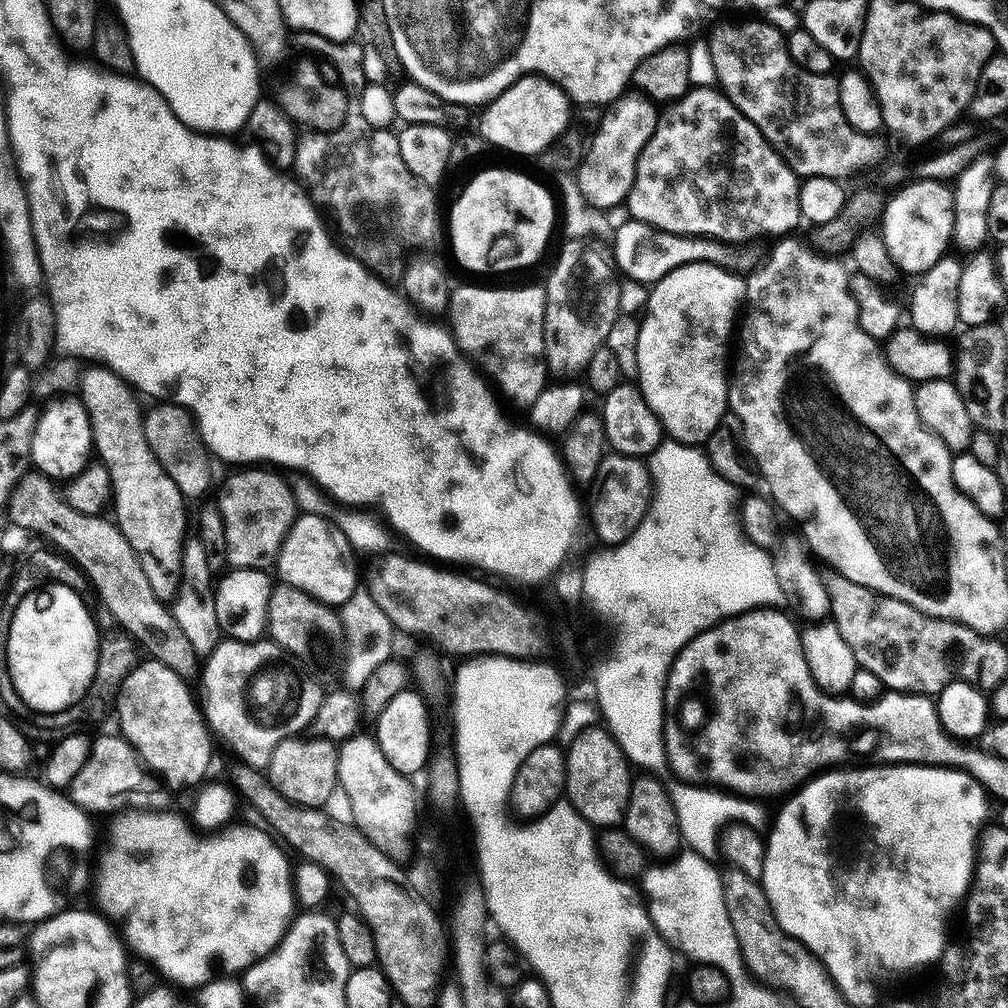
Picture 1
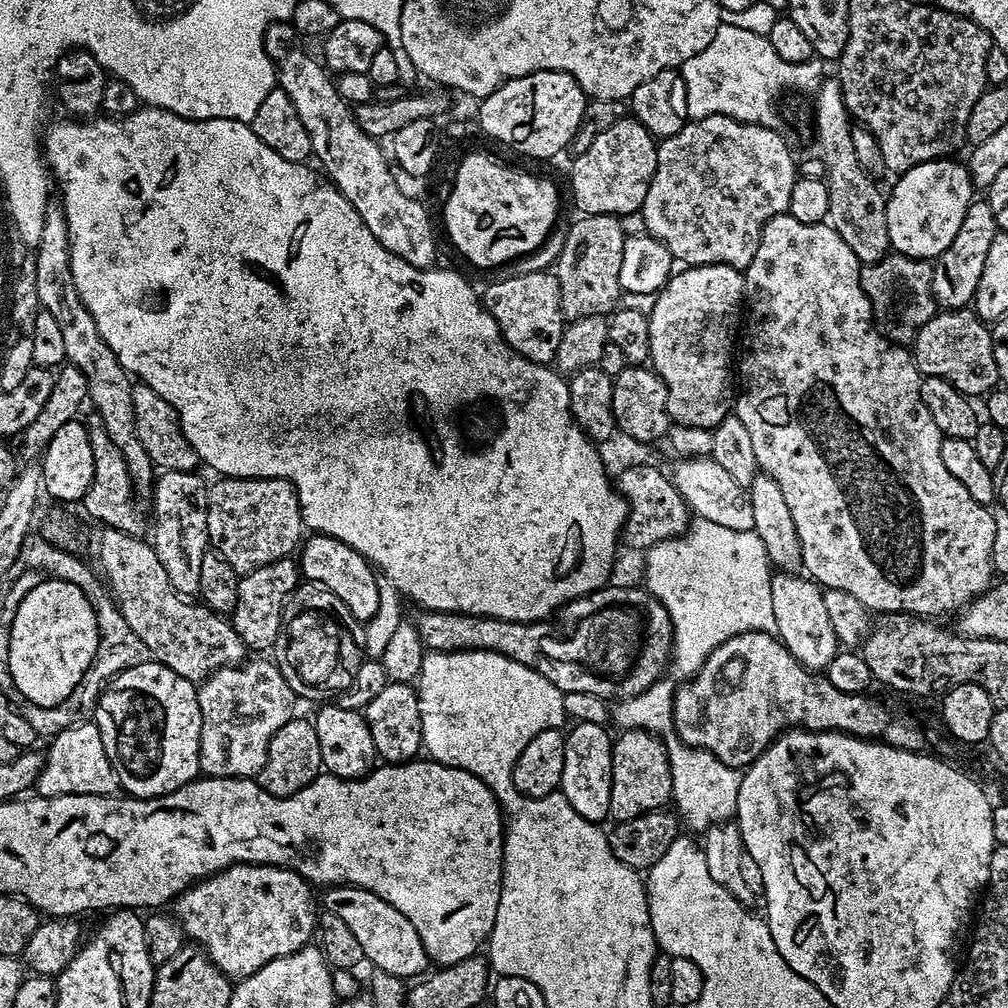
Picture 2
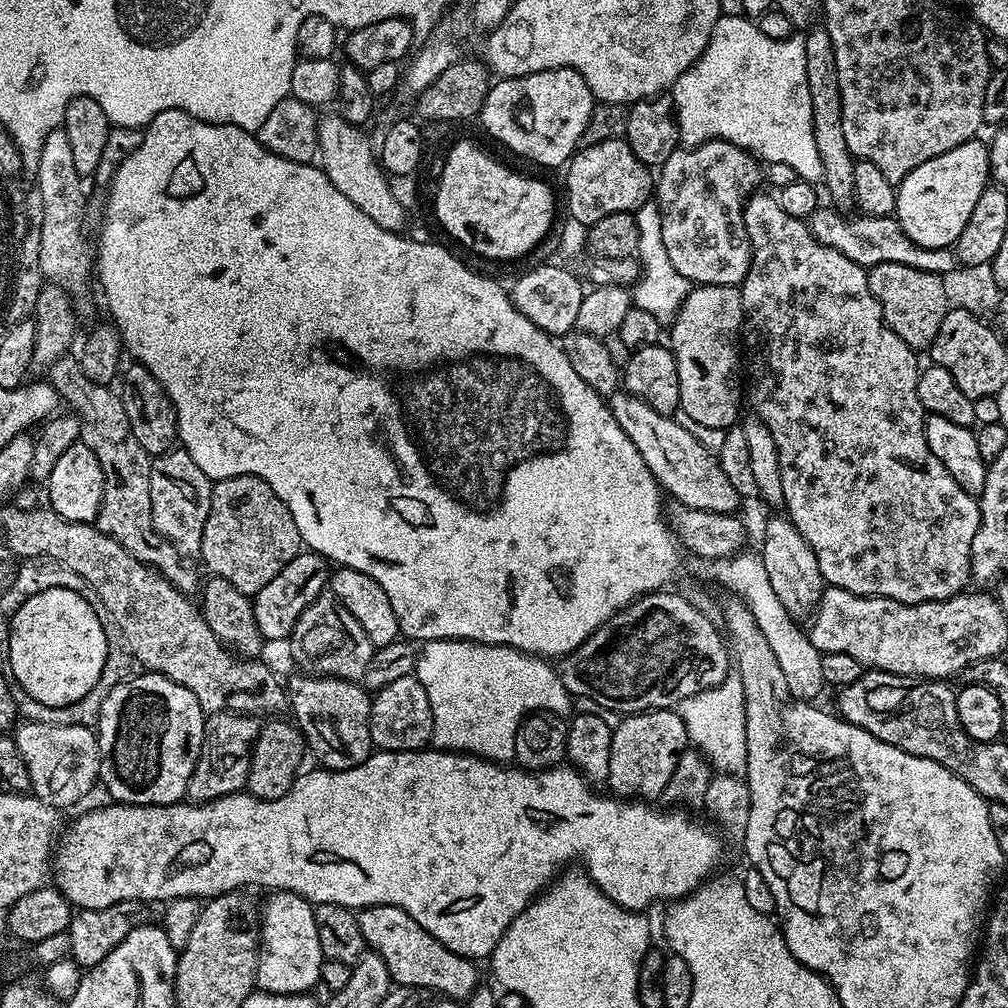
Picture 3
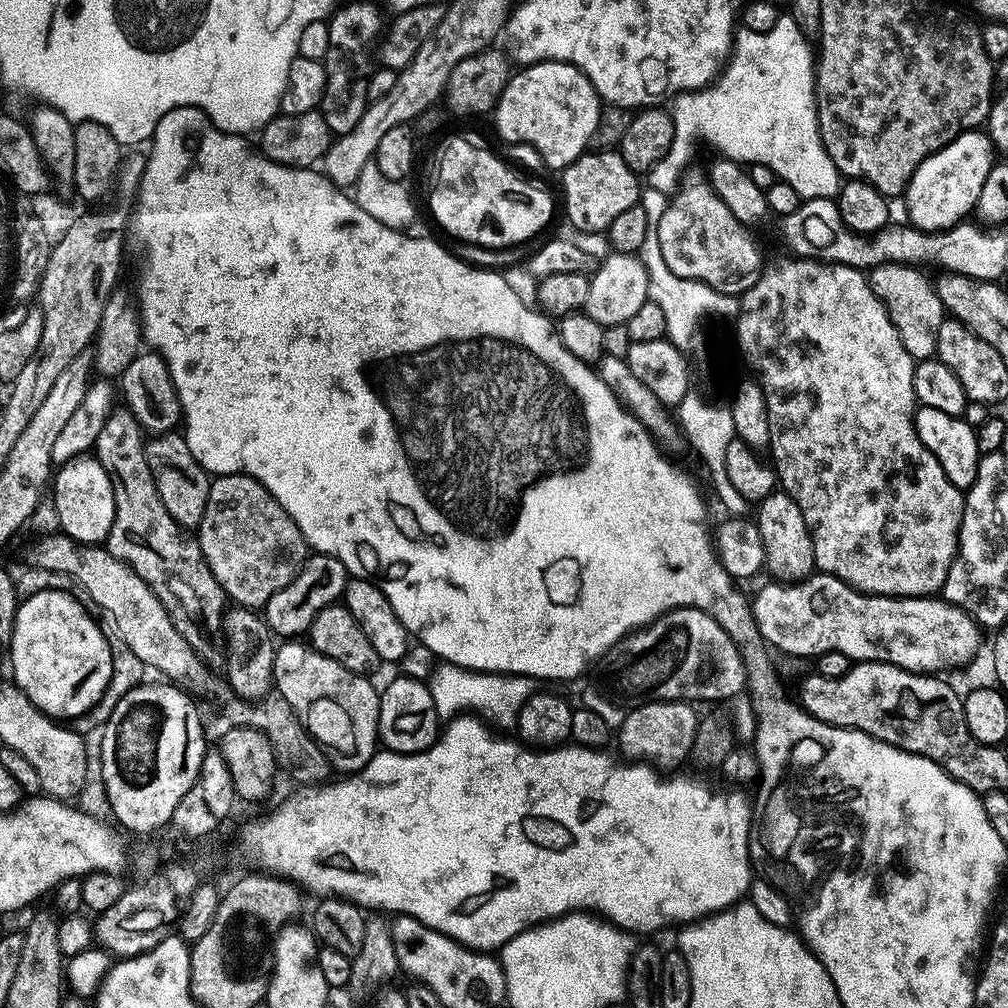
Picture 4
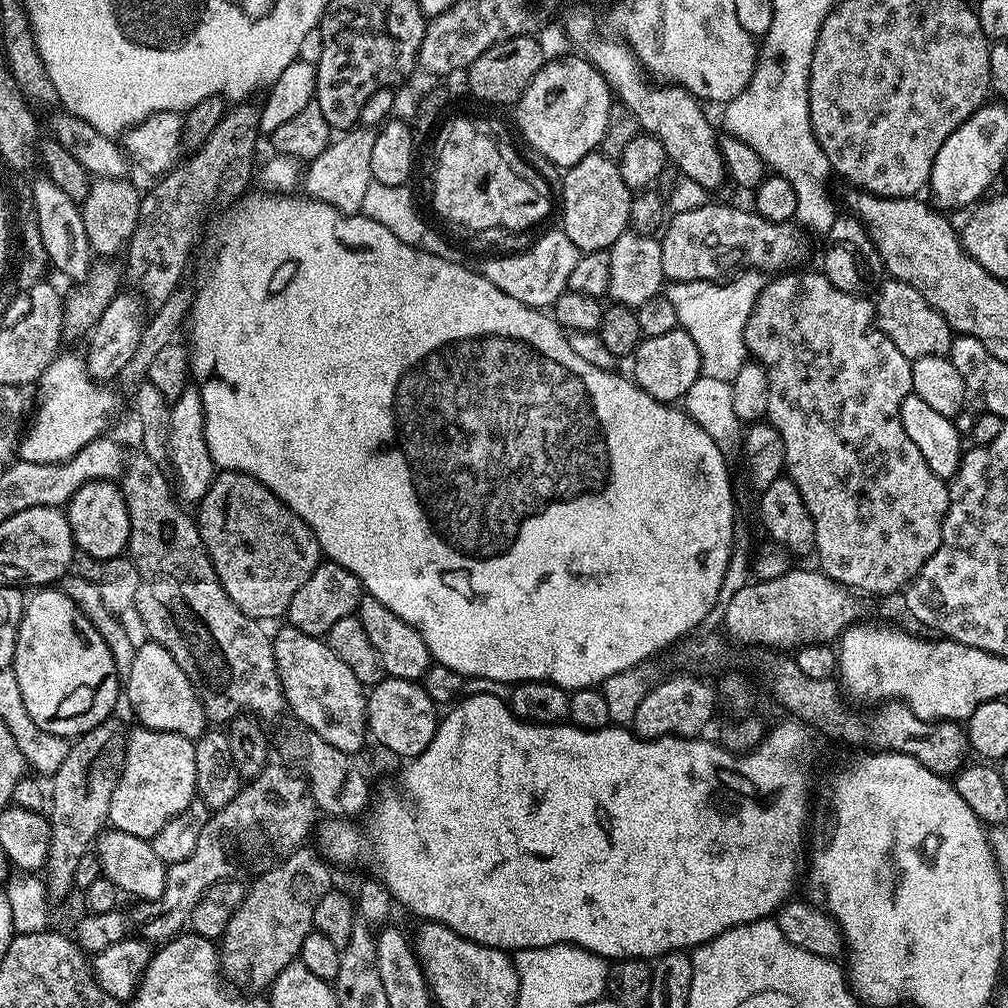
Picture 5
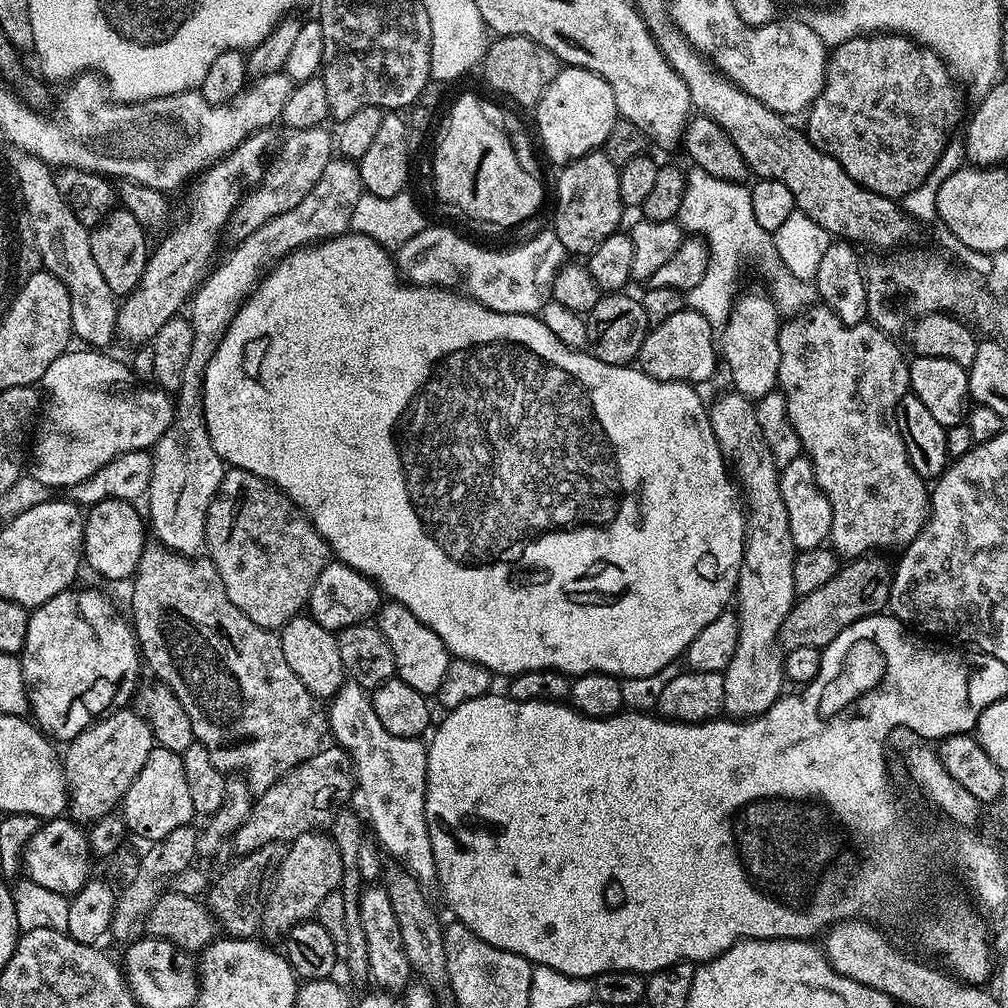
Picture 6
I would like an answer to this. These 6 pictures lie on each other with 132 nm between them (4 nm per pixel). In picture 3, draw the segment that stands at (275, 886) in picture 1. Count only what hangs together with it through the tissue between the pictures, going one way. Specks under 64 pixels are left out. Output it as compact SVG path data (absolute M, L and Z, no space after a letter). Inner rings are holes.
M277 892L264 904L264 921L258 924L258 947L260 961L256 967L256 988L261 992L274 994L308 994L312 987L320 984L320 971L324 965L322 946L318 946L318 926L314 926L315 907L305 900L299 892Z

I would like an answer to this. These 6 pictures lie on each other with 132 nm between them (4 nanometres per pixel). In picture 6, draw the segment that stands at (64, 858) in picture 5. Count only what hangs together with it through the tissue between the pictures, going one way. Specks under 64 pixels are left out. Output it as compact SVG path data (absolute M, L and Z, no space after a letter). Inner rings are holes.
M132 708L120 709L108 715L69 741L65 747L66 752L62 754L64 780L68 788L69 817L82 826L90 826L106 813L115 811L123 801L126 790L142 770L147 758L153 755L155 744L149 724L138 711Z

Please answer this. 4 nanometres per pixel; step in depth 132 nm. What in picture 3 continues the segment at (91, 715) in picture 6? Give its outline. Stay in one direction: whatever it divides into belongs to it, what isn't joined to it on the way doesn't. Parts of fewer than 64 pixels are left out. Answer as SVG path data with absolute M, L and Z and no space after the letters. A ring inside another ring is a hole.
M54 588L42 590L22 604L10 617L12 629L8 632L8 664L12 667L10 676L21 684L22 690L46 706L64 707L85 698L99 682L103 664L107 658L106 634L102 623L92 609L90 602L80 593L70 589Z

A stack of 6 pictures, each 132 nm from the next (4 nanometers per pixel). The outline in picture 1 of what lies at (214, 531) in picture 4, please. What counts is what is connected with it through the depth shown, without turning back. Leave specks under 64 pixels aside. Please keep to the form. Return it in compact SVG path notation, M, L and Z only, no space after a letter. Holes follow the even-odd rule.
M244 466L233 476L224 480L220 488L220 497L214 500L215 507L220 510L222 525L225 526L225 554L227 563L232 568L262 568L271 569L275 565L280 547L286 538L288 531L292 529L292 523L298 515L298 496L292 488L283 480L281 473L269 470L264 466Z

